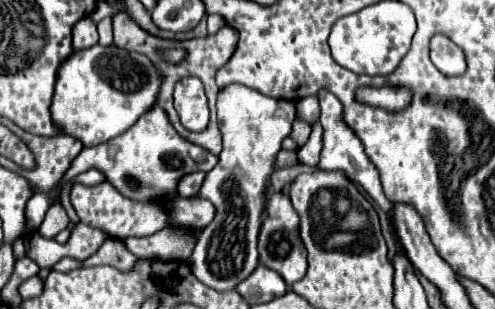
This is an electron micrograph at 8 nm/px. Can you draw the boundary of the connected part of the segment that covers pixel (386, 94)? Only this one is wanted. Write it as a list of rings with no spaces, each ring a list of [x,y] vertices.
[[[360,88],[356,98],[360,102],[380,106],[386,110],[402,110],[408,104],[410,90],[404,88]]]

